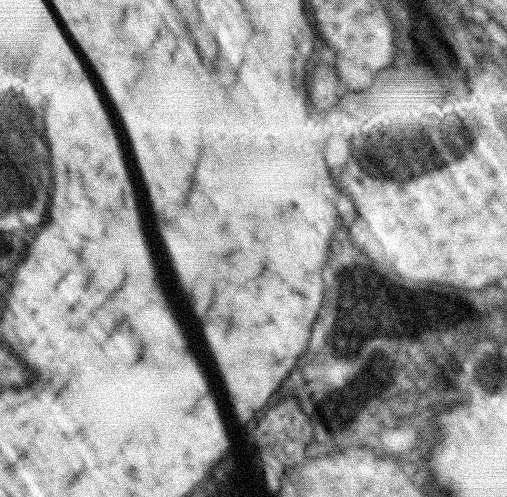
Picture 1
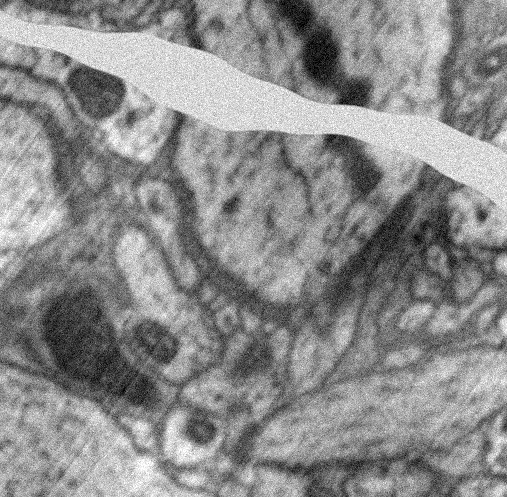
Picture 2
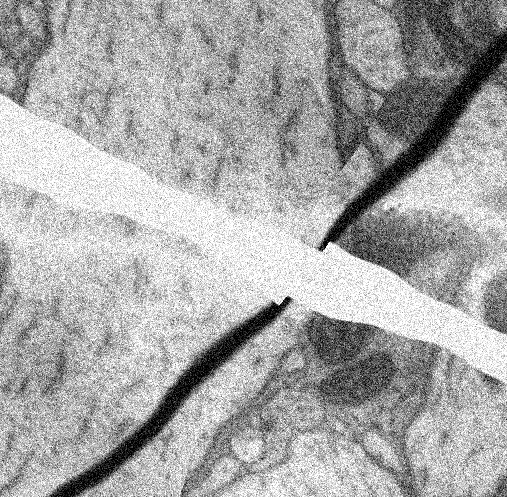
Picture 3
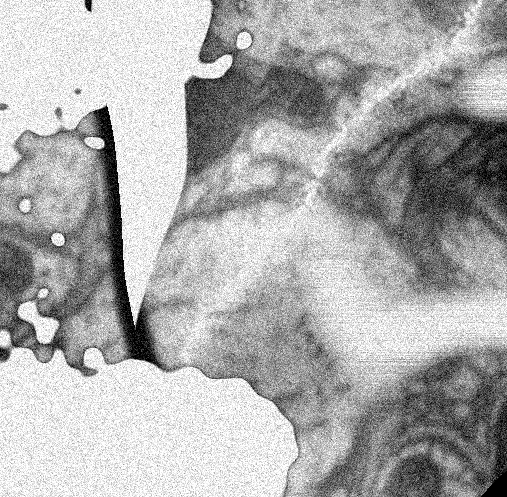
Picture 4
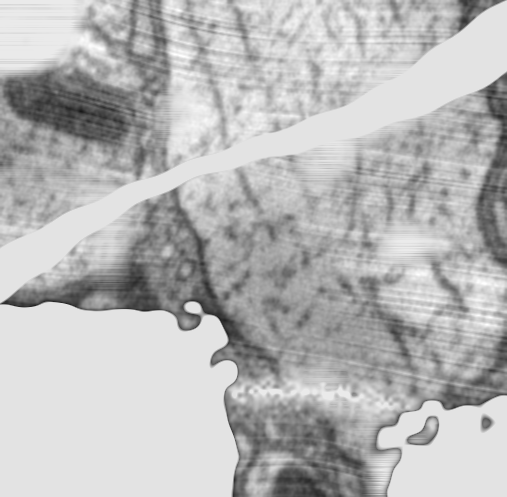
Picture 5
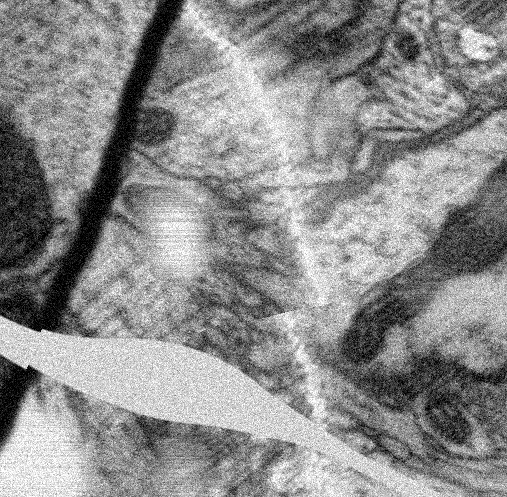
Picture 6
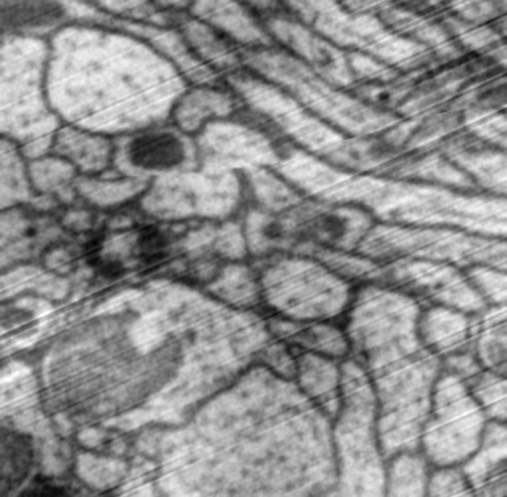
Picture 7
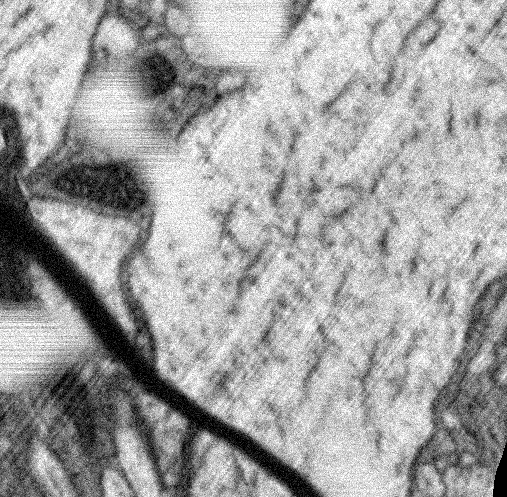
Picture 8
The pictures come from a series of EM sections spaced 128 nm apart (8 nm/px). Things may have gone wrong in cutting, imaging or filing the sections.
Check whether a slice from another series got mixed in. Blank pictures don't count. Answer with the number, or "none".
7

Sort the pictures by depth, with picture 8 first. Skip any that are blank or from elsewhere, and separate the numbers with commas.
8, 3, 1, 5, 4, 2, 6

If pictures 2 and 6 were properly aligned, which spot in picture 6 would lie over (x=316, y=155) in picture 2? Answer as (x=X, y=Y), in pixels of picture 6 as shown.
(x=403, y=260)

